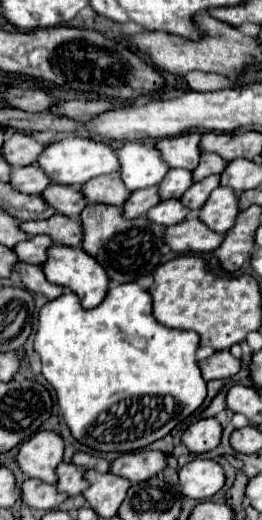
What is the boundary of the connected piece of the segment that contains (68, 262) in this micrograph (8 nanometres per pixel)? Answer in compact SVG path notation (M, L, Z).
M53 244L47 250L47 260L41 264L41 268L43 268L43 274L49 282L63 286L63 288L69 288L73 294L77 294L81 300L81 306L87 310L99 306L99 302L107 294L107 288L109 288L107 274L101 270L99 262L93 256L89 256L87 252L83 252L81 248L69 248L69 246Z

